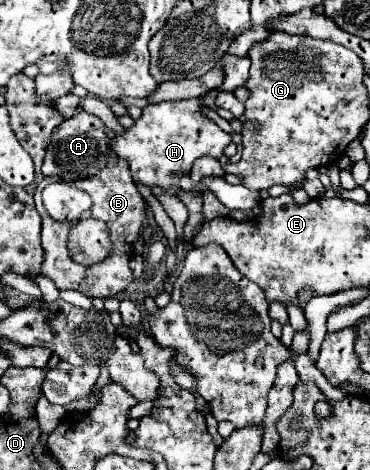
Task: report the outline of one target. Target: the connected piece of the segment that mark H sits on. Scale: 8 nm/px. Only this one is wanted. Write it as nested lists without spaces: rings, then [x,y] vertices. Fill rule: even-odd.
[[[191,98],[191,100],[169,100],[159,104],[149,104],[143,108],[143,114],[135,124],[121,134],[113,136],[111,148],[117,154],[117,158],[125,160],[129,164],[133,180],[153,188],[159,186],[163,192],[177,196],[181,192],[179,182],[183,176],[191,174],[191,168],[197,158],[211,156],[221,158],[225,154],[225,148],[231,144],[231,136],[225,134],[211,118],[207,118],[201,110],[207,108],[203,104],[203,98]]]

